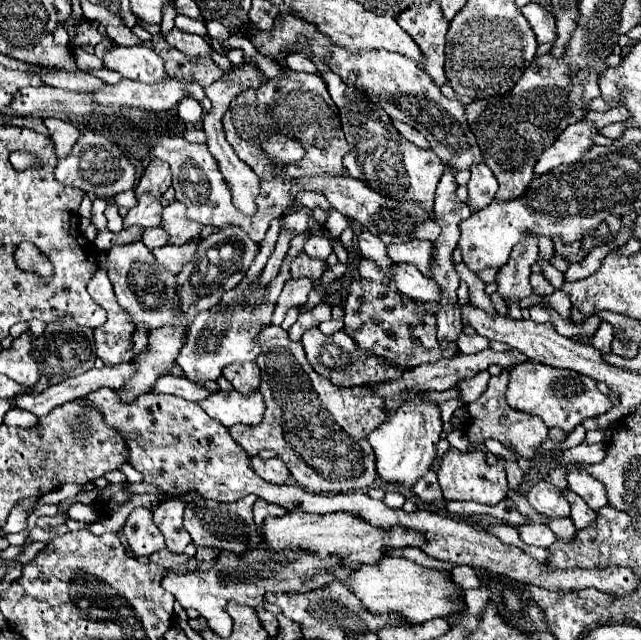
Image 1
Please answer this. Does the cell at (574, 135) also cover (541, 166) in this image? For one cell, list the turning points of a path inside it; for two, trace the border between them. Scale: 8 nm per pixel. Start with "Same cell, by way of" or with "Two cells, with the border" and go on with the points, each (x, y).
Same cell, by way of (559, 151)

